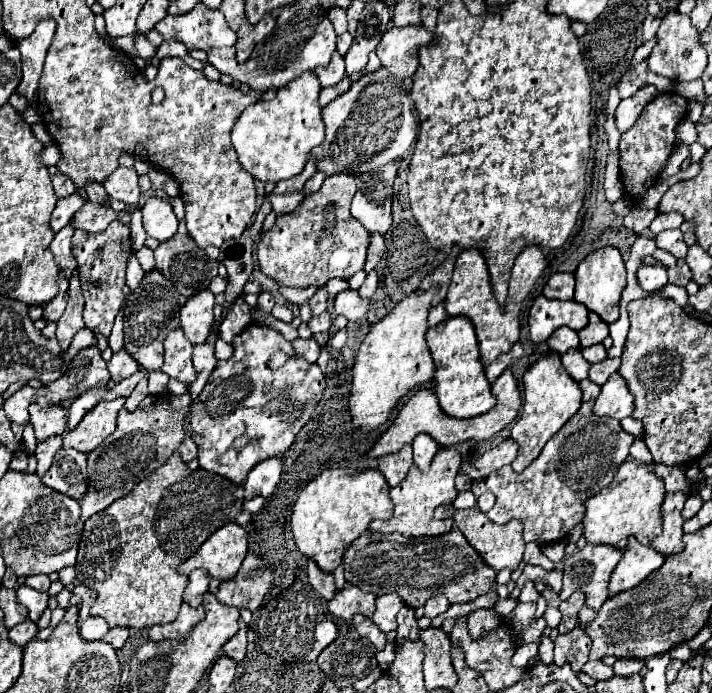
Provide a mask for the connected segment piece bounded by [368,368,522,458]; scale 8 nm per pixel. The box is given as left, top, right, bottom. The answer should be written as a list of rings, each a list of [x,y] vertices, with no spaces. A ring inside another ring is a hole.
[[[508,368],[506,372],[502,372],[498,376],[498,380],[492,384],[492,394],[498,398],[498,404],[482,414],[482,416],[476,416],[476,418],[468,418],[468,420],[458,420],[458,418],[450,418],[446,416],[442,410],[440,410],[440,404],[436,400],[436,396],[422,388],[418,392],[414,392],[406,404],[402,404],[398,408],[398,416],[396,420],[392,422],[392,426],[382,434],[382,438],[374,444],[374,448],[370,450],[370,458],[380,458],[384,454],[392,454],[392,452],[398,452],[404,444],[410,444],[418,434],[430,434],[438,444],[442,446],[452,446],[452,444],[460,444],[460,442],[466,442],[466,440],[488,440],[492,438],[496,432],[504,430],[508,424],[512,424],[516,418],[518,418],[518,412],[520,412],[520,404],[522,404],[522,398],[520,398],[520,388],[518,388],[518,380],[514,376],[514,372]]]

